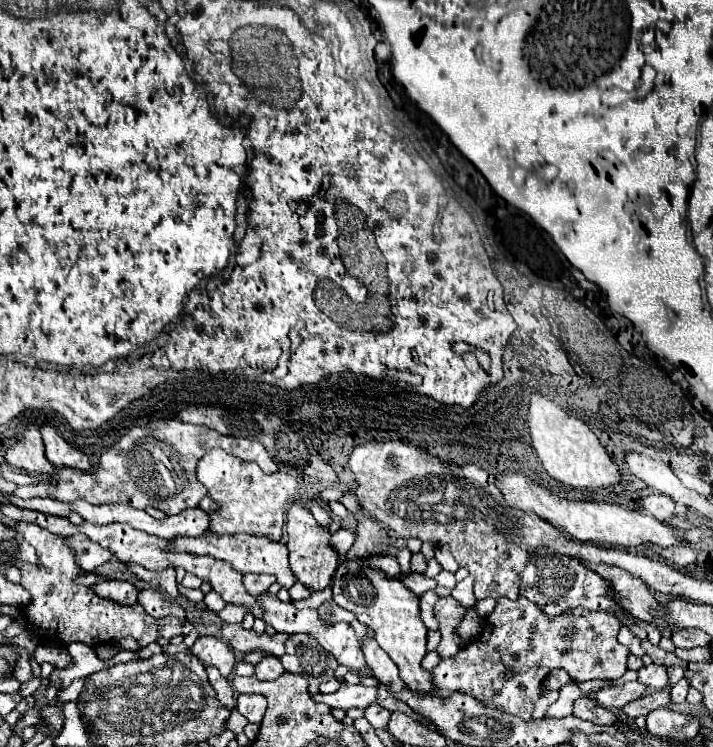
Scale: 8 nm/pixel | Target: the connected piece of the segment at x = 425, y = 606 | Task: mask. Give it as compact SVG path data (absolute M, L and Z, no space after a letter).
M431 590L431 592L425 592L425 594L421 594L421 596L419 596L421 620L423 620L423 624L427 626L427 630L437 630L437 628L439 628L439 624L437 624L435 616L433 616L433 606L435 606L437 598L439 598L439 596L437 596L433 590Z

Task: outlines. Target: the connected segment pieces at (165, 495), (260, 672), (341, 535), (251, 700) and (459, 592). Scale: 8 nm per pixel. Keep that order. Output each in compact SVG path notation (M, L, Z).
M155 420L145 426L131 428L115 446L111 446L99 460L97 470L83 472L77 468L61 468L57 478L41 478L37 484L17 486L13 492L19 498L53 498L59 502L87 500L91 504L127 502L133 508L145 510L147 506L159 508L165 514L179 514L185 508L195 508L205 496L205 488L195 476L197 462L205 450L223 448L241 460L257 462L263 472L277 472L277 464L267 454L261 442L245 438L223 436L207 426L185 424L179 420Z
M265 656L257 668L255 668L255 676L257 678L263 678L263 680L277 680L281 674L283 674L283 666L281 662L275 658L275 656Z
M341 528L331 538L331 544L333 544L333 548L337 548L339 556L345 556L349 552L349 548L353 546L353 542L355 542L355 534L351 530L347 530L347 528Z
M239 694L237 710L249 722L261 722L261 718L263 718L263 714L267 710L267 700L261 694Z
M467 576L465 580L461 580L461 582L457 582L457 586L453 588L453 594L451 594L457 602L461 602L465 608L469 608L469 606L473 606L477 600L475 600L475 596L473 596L473 578L471 576Z

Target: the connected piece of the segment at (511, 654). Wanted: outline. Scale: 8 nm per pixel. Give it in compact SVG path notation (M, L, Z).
M525 596L517 600L499 598L495 610L487 616L483 634L433 668L435 686L439 686L437 696L467 692L485 706L531 720L533 704L541 696L541 682L555 668L567 670L575 682L615 680L625 674L629 650L617 642L619 628L621 622L607 612L573 608L561 616L547 618Z

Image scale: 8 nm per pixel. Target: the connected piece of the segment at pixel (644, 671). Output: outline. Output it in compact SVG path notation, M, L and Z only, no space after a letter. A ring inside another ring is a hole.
M659 664L643 666L639 670L639 682L643 682L645 686L649 686L651 690L663 690L669 684L667 668L665 666L659 666Z

